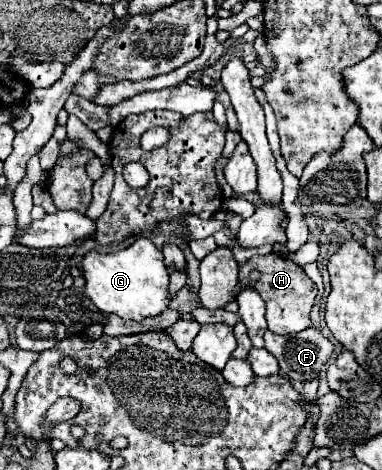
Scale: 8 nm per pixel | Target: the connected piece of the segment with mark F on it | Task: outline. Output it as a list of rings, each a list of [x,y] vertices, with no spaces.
[[[307,328],[289,336],[279,336],[267,330],[265,348],[277,358],[281,372],[297,382],[323,378],[327,362],[333,356],[333,344],[319,328]]]

